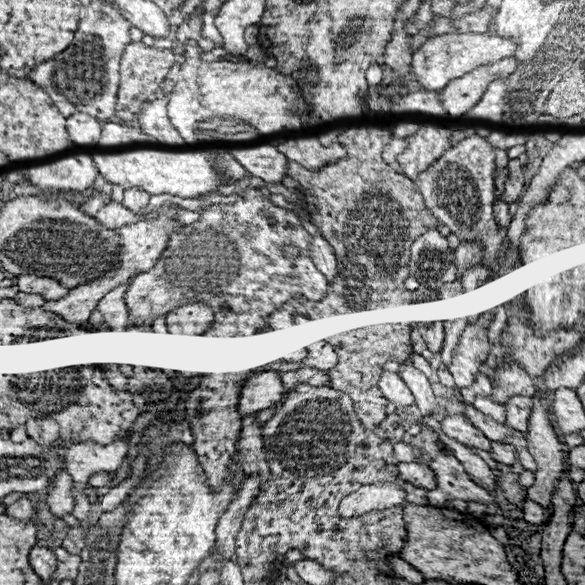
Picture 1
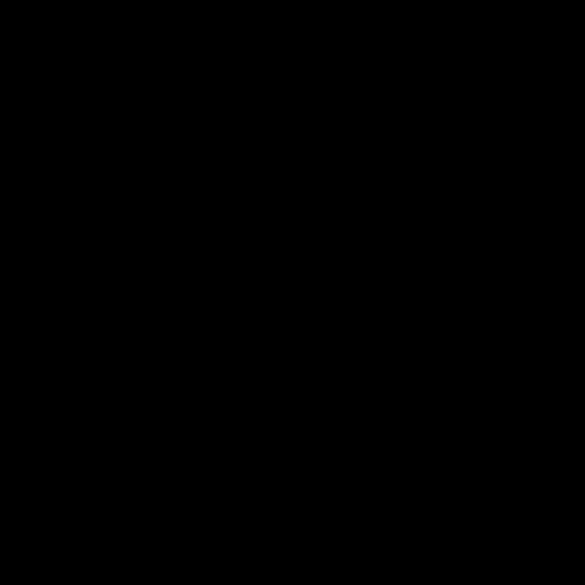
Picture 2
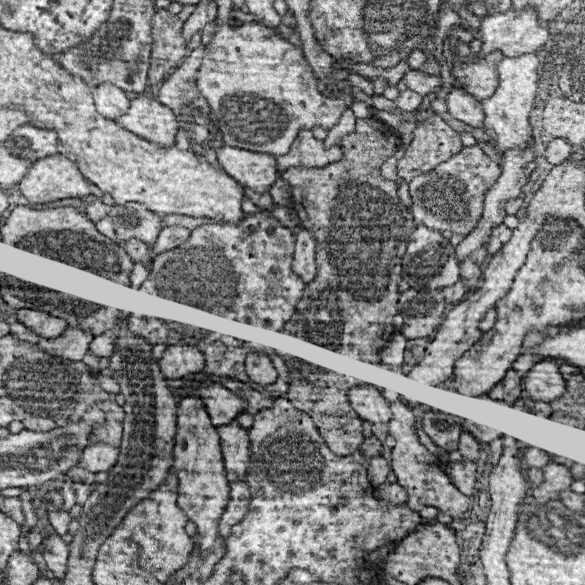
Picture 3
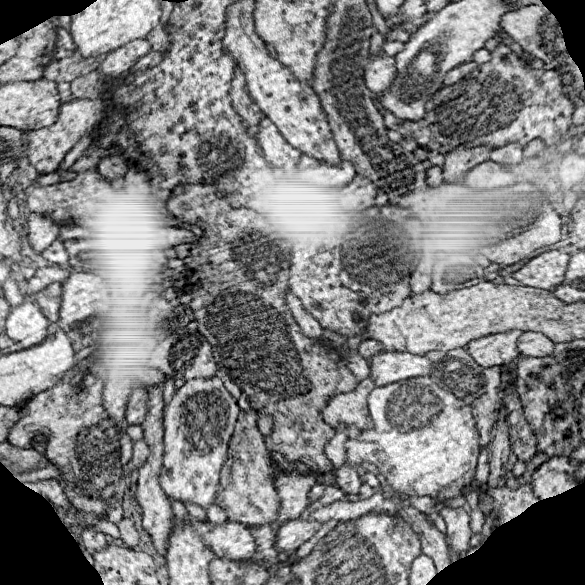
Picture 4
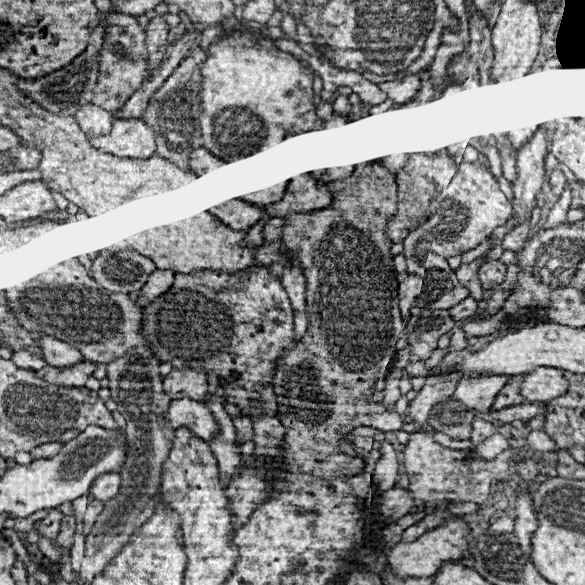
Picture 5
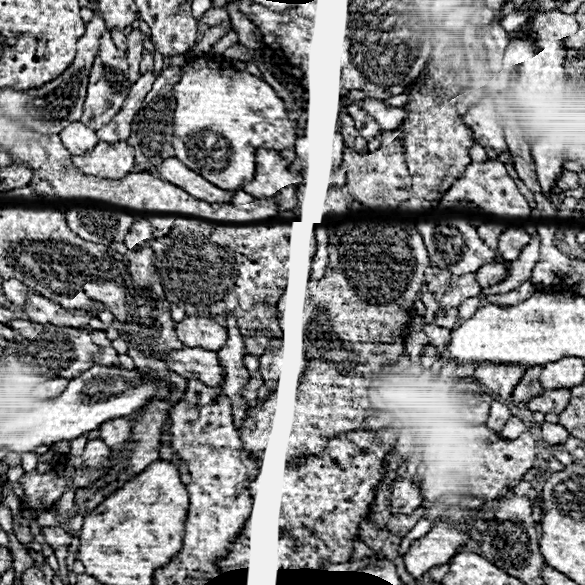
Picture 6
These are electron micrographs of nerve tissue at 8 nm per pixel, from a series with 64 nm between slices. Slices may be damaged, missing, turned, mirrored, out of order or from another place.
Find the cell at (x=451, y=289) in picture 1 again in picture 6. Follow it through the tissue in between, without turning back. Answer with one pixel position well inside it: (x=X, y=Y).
(x=489, y=276)

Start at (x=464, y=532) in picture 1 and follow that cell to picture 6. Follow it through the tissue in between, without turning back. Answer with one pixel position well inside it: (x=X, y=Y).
(x=440, y=546)

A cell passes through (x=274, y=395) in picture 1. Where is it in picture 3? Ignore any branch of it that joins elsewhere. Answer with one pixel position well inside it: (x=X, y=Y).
(x=224, y=407)

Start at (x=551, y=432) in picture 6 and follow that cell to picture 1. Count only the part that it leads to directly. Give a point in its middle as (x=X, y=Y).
(x=580, y=458)

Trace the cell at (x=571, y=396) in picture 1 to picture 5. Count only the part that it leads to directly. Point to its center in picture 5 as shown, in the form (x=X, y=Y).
(x=543, y=386)

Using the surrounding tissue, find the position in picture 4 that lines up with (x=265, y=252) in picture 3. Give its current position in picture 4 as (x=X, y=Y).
(x=337, y=303)

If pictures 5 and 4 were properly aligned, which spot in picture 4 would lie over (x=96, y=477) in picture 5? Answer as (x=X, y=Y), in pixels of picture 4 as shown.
(x=389, y=76)

